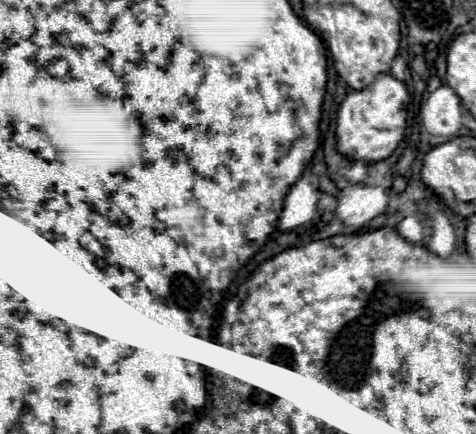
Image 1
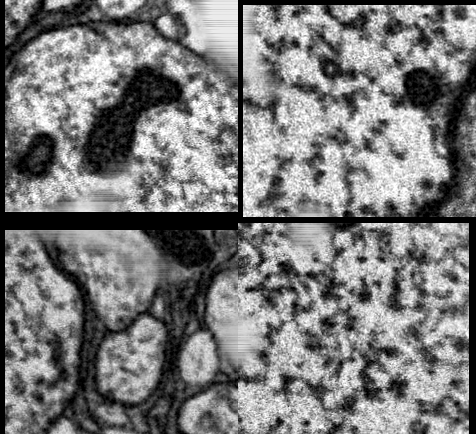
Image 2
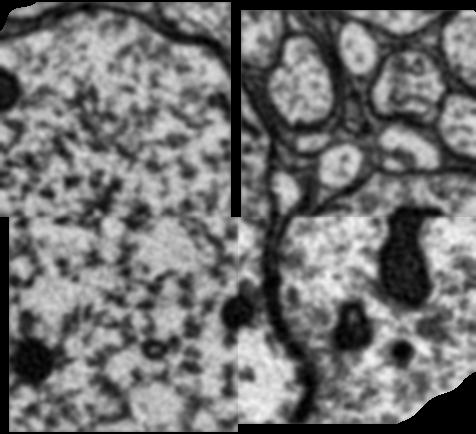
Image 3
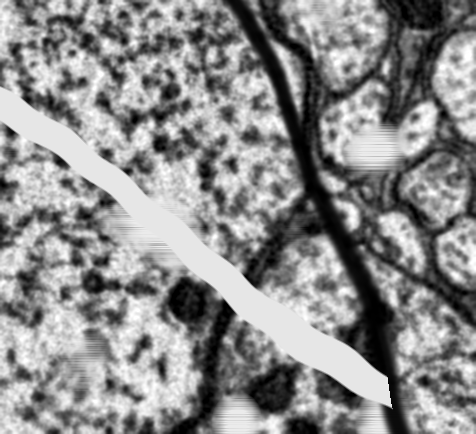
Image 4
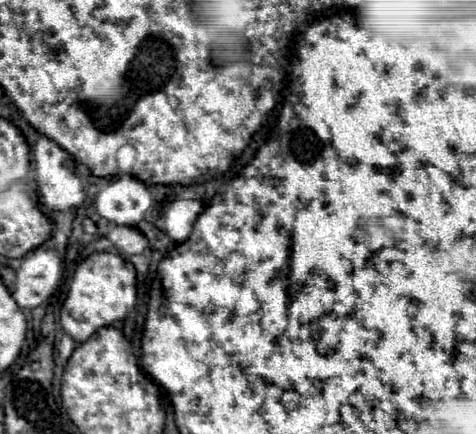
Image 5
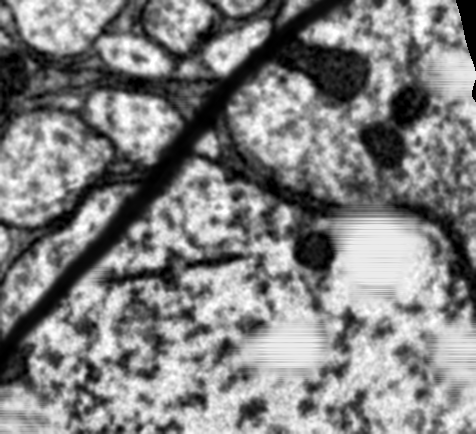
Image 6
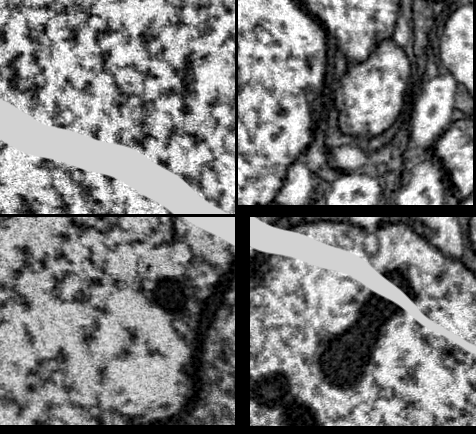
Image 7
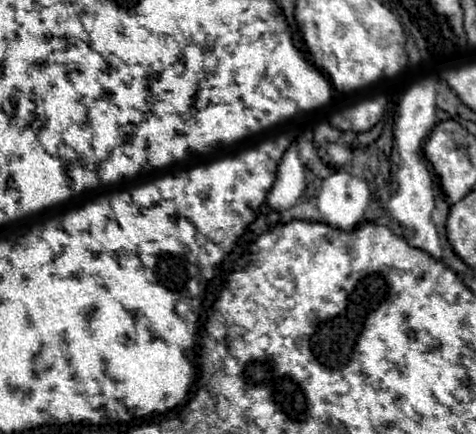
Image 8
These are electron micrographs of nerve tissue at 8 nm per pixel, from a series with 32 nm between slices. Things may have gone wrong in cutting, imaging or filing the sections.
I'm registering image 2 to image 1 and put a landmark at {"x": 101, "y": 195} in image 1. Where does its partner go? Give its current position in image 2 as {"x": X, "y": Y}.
{"x": 325, "y": 431}

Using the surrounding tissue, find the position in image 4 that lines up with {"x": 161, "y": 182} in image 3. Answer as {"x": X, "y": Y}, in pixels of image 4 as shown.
{"x": 222, "y": 132}

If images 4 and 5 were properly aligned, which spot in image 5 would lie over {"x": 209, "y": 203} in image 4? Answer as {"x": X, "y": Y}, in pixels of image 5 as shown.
{"x": 291, "y": 220}

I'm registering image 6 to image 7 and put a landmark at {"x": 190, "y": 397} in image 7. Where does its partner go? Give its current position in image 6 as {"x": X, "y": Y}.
{"x": 418, "y": 216}

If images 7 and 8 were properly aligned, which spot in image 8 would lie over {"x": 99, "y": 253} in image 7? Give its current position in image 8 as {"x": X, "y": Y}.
{"x": 98, "y": 226}

